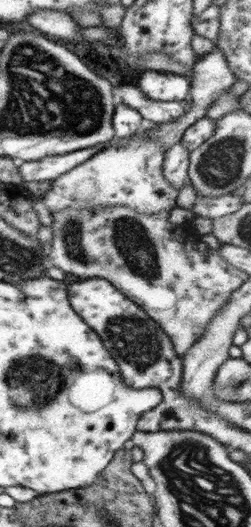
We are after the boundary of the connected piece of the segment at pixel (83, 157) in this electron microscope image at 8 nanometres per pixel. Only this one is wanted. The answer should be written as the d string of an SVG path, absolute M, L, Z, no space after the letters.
M115 137L106 144L100 144L100 146L94 146L94 148L84 148L80 150L80 152L75 151L70 154L66 153L59 156L46 156L41 160L25 161L24 164L20 165L18 168L19 176L23 182L54 182L54 180L63 176L72 168L86 163L90 159L90 156L94 156L100 148L118 145L118 143L124 143L124 141L128 141L128 139Z

